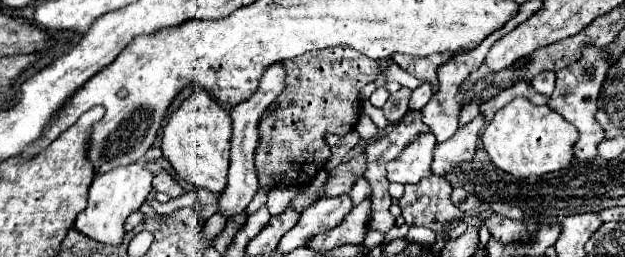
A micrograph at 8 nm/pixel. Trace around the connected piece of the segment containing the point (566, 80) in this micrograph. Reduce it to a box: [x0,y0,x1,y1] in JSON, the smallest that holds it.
[549,47,609,161]

